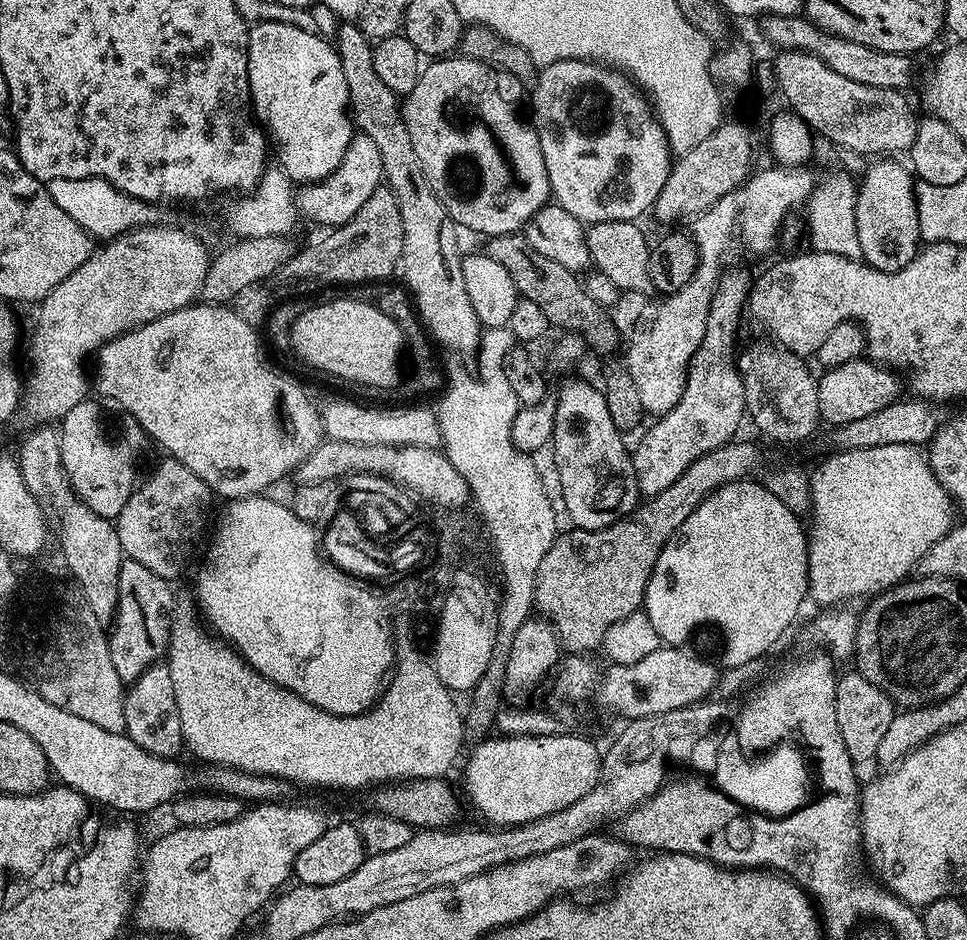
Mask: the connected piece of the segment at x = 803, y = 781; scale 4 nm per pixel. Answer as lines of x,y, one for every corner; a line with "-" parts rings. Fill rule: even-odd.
728,730
716,746
712,782
721,795
739,807
782,820
782,817
801,811
807,805
812,774
805,753
797,745
785,742
765,753
751,756
741,750
735,731

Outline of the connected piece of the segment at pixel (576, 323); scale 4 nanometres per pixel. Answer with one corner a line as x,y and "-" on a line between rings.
511,232
501,236
489,236
486,240
486,251
494,262
506,266
506,274
514,278
514,286
520,296
530,298
546,314
549,325
553,329
564,328
565,333
579,334
585,345
592,348
600,355
600,358
608,358
613,355
616,347
621,347
622,332
616,329
616,324
607,316
605,309
590,294
586,294
584,281
577,273
566,270
566,266
544,257
539,250
530,246
528,237
520,232

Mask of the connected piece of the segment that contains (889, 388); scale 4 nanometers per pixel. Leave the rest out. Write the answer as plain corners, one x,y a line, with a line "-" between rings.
867,358
850,360
844,365
827,369
823,374
825,376
821,375
816,382
818,410
821,421
828,426
855,422
858,418
866,418
866,414
878,414
882,406
893,404
902,392
902,384
895,371

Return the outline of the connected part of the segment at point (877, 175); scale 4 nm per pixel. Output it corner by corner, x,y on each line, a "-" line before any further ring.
884,158
872,162
868,173
859,177
854,206
854,222
863,263
883,272
902,270
921,247
914,176
907,167

